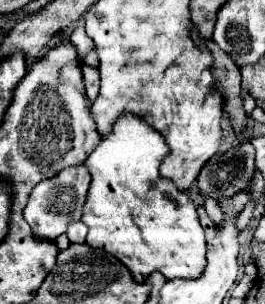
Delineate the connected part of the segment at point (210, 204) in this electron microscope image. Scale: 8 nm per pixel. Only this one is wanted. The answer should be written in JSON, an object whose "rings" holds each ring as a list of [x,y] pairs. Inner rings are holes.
{"rings":[[[204,196],[204,208],[206,208],[206,212],[208,212],[208,216],[216,222],[216,224],[220,224],[220,222],[224,222],[224,216],[222,216],[222,210],[220,210],[220,206],[218,206],[218,202],[214,200],[214,198],[210,198],[210,196]]]}

